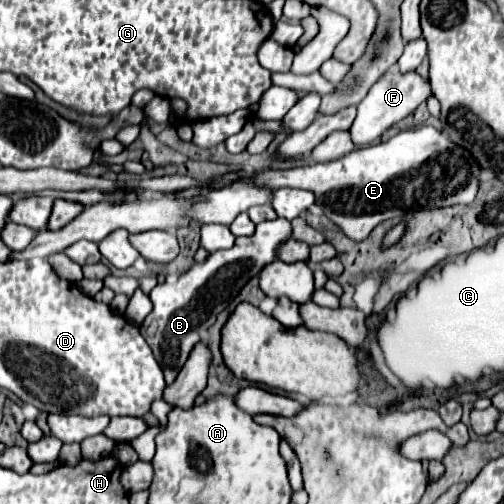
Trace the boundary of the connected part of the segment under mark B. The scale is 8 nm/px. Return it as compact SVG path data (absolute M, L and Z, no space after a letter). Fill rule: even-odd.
M276 218L270 222L260 222L252 236L236 238L236 244L230 250L212 252L202 264L194 264L176 282L162 282L152 288L152 292L162 292L162 298L154 300L154 310L142 322L140 332L154 350L154 356L164 370L166 384L176 380L194 344L202 340L204 332L216 322L218 314L228 308L234 294L240 292L252 276L260 274L264 266L278 258L278 248L290 240L290 236L292 226L288 220Z

